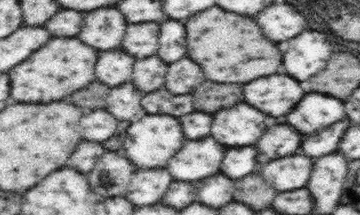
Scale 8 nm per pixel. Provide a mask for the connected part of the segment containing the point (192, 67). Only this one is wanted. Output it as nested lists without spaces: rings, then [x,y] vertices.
[[[181,59],[181,61],[169,65],[165,85],[171,93],[185,95],[185,93],[193,93],[193,89],[197,85],[201,85],[203,81],[205,81],[203,69],[191,59]]]

